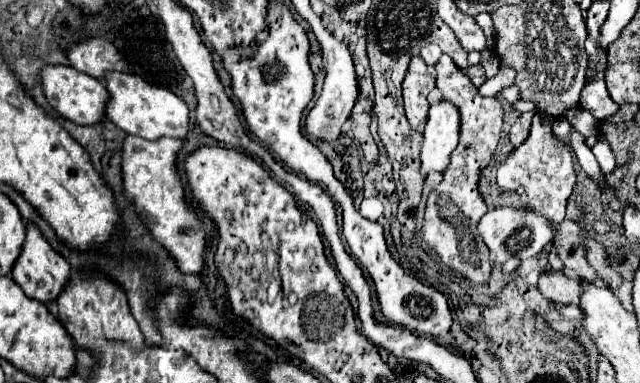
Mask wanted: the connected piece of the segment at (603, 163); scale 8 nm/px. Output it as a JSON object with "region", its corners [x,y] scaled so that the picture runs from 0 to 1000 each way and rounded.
{"region":[[[938,360],[938,366],[925,381],[925,397],[928,397],[928,407],[931,407],[941,449],[944,449],[944,454],[953,454],[953,449],[959,444],[959,433],[963,433],[963,418],[959,418],[959,402],[956,402],[953,381]]]}

